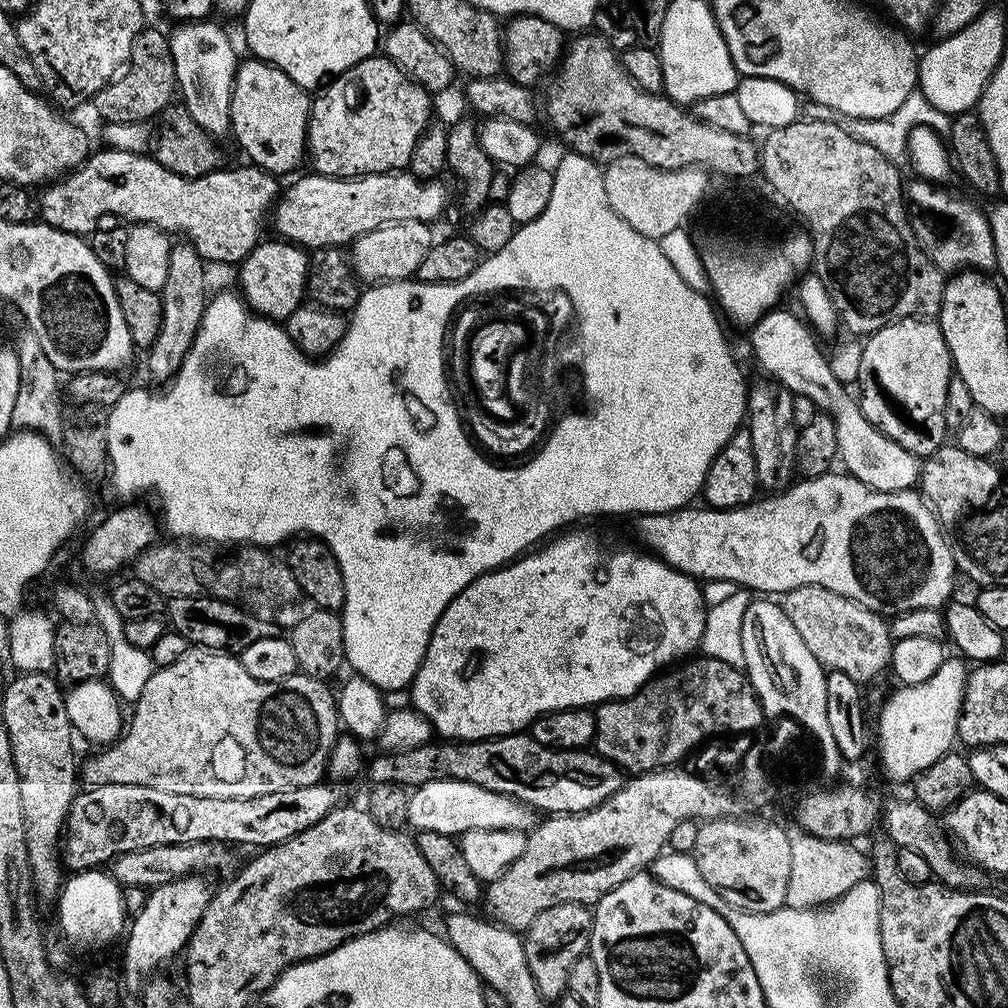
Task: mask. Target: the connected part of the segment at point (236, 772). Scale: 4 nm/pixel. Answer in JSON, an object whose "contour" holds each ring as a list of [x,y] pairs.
{"contour":[[[190,646],[178,662],[153,671],[142,694],[134,701],[136,709],[123,735],[111,746],[97,751],[100,753],[85,764],[83,761],[83,783],[154,786],[154,790],[194,794],[198,798],[258,798],[258,794],[319,784],[325,779],[332,748],[342,732],[337,697],[328,687],[325,681],[303,674],[278,682],[262,682],[250,678],[235,655]]]}

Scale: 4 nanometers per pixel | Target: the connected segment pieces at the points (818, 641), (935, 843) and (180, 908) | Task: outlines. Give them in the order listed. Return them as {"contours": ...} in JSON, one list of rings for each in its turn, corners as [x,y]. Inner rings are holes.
{"contours":[[[[798,586],[798,590],[790,590],[783,597],[782,607],[790,622],[794,622],[794,630],[802,634],[802,642],[810,646],[810,652],[825,669],[850,674],[850,678],[864,686],[891,665],[894,637],[883,615],[822,586]]],[[[916,799],[900,800],[897,804],[890,805],[884,812],[884,828],[888,831],[885,833],[887,839],[900,848],[918,850],[918,854],[922,854],[922,858],[926,858],[926,862],[930,862],[932,875],[939,883],[946,884],[950,888],[983,889],[985,887],[985,873],[971,863],[963,862],[964,864],[959,864],[956,861],[956,856],[952,853],[953,845],[943,831],[940,833],[936,829],[936,820],[937,817],[929,812],[928,809],[923,808]]],[[[200,874],[184,876],[160,888],[148,892],[142,910],[135,913],[133,922],[127,929],[128,941],[124,944],[124,970],[122,984],[125,989],[139,993],[146,981],[153,975],[155,960],[168,960],[175,952],[183,953],[196,923],[202,918],[206,906],[212,900],[212,892]],[[132,928],[132,929],[131,929]],[[152,972],[152,973],[151,973]]]]}

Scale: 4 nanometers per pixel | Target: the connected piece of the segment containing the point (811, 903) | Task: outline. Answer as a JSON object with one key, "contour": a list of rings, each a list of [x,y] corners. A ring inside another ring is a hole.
{"contour":[[[790,822],[785,825],[785,832],[790,840],[790,881],[787,882],[785,907],[790,909],[804,909],[819,907],[831,903],[833,900],[844,896],[860,881],[866,881],[872,877],[871,857],[852,847],[845,841],[820,839],[809,834],[800,824]]]}

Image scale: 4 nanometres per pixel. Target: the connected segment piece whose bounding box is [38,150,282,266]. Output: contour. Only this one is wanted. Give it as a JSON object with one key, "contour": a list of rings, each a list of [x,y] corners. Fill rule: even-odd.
{"contour":[[[93,151],[79,168],[41,191],[45,192],[38,196],[38,212],[43,223],[75,236],[87,237],[88,232],[95,233],[101,227],[100,219],[103,216],[117,216],[120,219],[117,221],[127,222],[129,225],[152,224],[169,234],[181,232],[184,235],[181,237],[192,244],[198,255],[209,265],[239,266],[250,254],[250,250],[254,250],[256,245],[261,243],[265,235],[264,220],[266,224],[282,191],[281,185],[276,185],[279,184],[277,177],[255,166],[228,169],[225,167],[198,178],[186,178],[174,174],[148,154],[103,151]]]}

